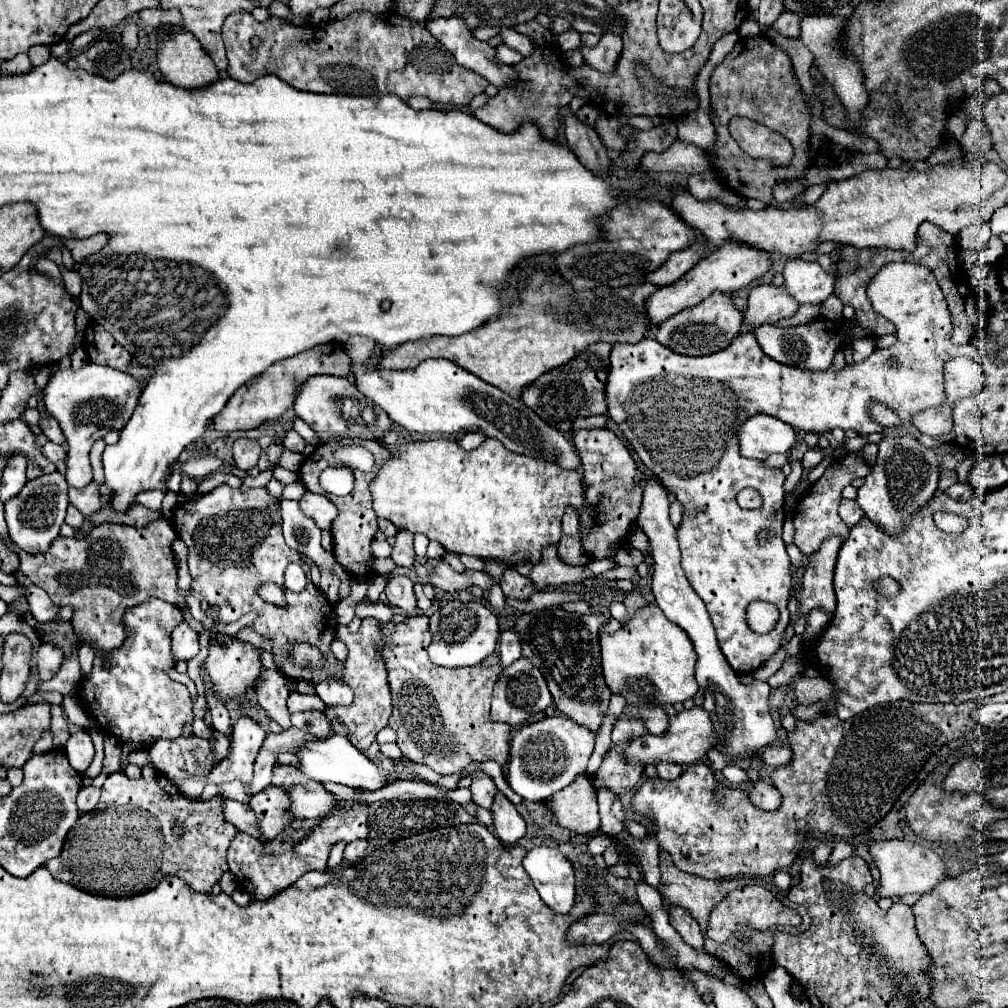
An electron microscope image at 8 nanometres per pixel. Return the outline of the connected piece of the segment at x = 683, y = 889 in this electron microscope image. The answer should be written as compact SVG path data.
M665 850L659 852L659 868L661 868L661 882L659 882L657 890L659 890L661 898L689 910L691 916L699 922L703 934L707 930L707 918L709 918L709 912L713 910L713 906L717 906L721 900L725 900L725 896L731 890L735 890L735 886L743 886L743 880L739 880L739 878L735 878L735 880L707 880L707 878L701 878L695 874L687 874L673 864L669 852L665 852Z

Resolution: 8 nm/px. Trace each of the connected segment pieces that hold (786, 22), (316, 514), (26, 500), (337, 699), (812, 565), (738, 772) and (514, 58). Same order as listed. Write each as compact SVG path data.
M783 12L779 16L779 20L773 24L773 28L789 38L797 38L799 36L799 16L791 14L791 12Z
M305 492L305 496L301 498L301 510L311 516L321 530L329 530L331 522L337 518L335 504L323 494Z
M43 474L35 480L29 480L17 496L5 502L5 522L9 528L9 536L21 550L29 554L41 554L59 536L59 526L63 524L65 510L69 506L67 488L69 486L63 474Z
M319 680L315 682L315 694L327 704L327 706L349 706L349 698L353 698L351 688L345 682L339 680Z
M829 536L821 544L819 552L811 554L809 564L805 568L805 574L803 574L803 580L801 580L801 592L799 592L799 612L801 612L801 616L799 616L799 622L795 622L795 624L803 624L805 618L807 618L807 614L815 606L825 608L827 612L833 612L835 610L835 604L837 602L835 602L835 592L833 592L833 568L835 568L835 562L837 562L837 554L839 554L841 544L843 544L843 538L841 536Z
M736 766L725 767L723 774L731 784L741 784L750 781L747 772Z
M501 44L501 46L497 48L497 58L501 60L501 64L509 64L509 66L519 64L519 62L523 60L523 56L521 56L519 52L511 50L511 48L509 48L509 46L505 46L505 44Z

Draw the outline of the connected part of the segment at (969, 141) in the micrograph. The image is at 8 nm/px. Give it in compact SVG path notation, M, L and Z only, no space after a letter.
M969 120L961 144L975 156L985 156L991 150L991 136L981 120Z

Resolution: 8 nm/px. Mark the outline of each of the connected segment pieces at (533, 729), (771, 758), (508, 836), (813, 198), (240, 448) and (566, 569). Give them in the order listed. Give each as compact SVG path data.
M565 716L543 718L529 726L521 726L521 730L517 730L511 740L505 780L509 788L523 800L545 802L555 792L571 784L579 774L585 774L587 762L593 754L593 742L595 736L587 728L575 724Z
M769 746L761 752L761 758L765 764L777 768L777 766L785 766L789 760L791 760L791 750L789 748L775 748L775 746Z
M503 792L495 794L495 802L493 802L493 808L491 808L491 814L493 814L495 832L497 832L501 842L513 844L525 834L523 818L519 816L519 812L513 806L513 802L509 802Z
M828 184L811 185L803 193L804 203L806 205L814 204L826 190Z
M239 438L235 444L233 444L233 458L235 458L235 466L239 470L251 470L257 466L257 460L259 460L259 454L263 449L257 440L251 440L251 438Z
M543 554L541 562L533 566L529 572L529 578L533 580L533 586L543 592L553 586L561 584L573 584L573 582L583 582L583 568L573 568L567 564L561 564L561 560L555 554Z

